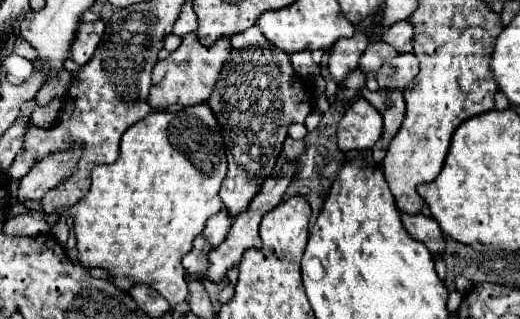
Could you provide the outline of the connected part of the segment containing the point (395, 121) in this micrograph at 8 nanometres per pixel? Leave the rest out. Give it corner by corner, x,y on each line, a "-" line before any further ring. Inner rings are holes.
363,88
361,96
369,104
373,104
381,112
381,116
383,116
383,136
373,146
373,160
377,164
381,164
383,158
385,158
389,142
393,140
393,136
399,132
399,128
403,124
405,100
403,100
403,94
397,92
397,90
391,90
391,92
381,92
381,90
379,92
371,92
371,90

